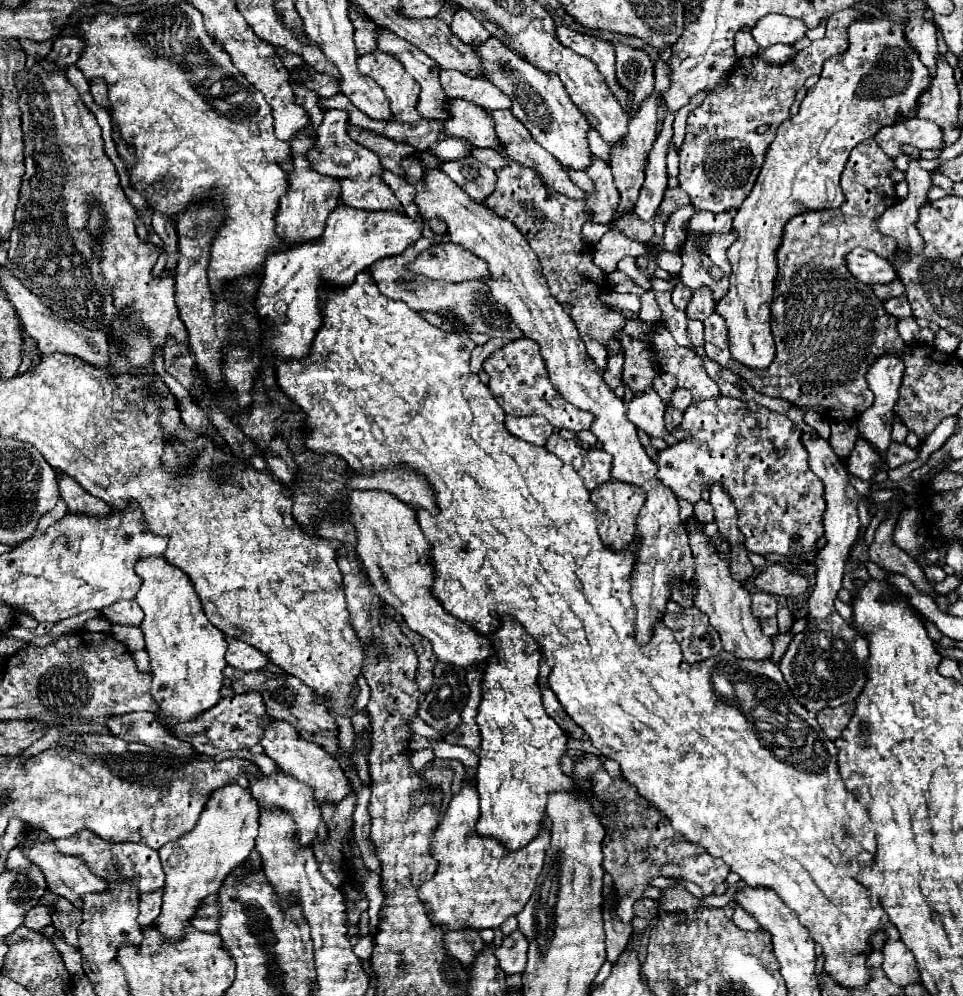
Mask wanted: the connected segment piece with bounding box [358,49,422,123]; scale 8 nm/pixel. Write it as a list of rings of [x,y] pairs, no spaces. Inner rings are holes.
[[[376,49],[368,55],[358,55],[358,69],[384,89],[396,121],[418,123],[422,119],[416,111],[420,85],[412,79],[412,75],[404,71],[404,65],[400,61]]]

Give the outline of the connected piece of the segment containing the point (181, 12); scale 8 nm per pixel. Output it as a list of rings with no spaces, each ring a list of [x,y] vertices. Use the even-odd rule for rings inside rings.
[[[180,3],[130,17],[100,13],[90,21],[82,21],[78,33],[86,49],[76,65],[88,81],[94,77],[106,79],[112,119],[118,123],[122,139],[134,147],[136,165],[130,169],[134,189],[138,189],[156,211],[168,217],[174,217],[188,203],[202,199],[208,191],[224,195],[226,223],[212,241],[208,269],[212,291],[220,293],[226,281],[260,271],[266,257],[282,247],[274,233],[274,217],[280,197],[288,191],[288,173],[280,169],[280,163],[290,159],[290,145],[276,139],[272,109],[264,101],[264,95],[248,83],[230,61],[230,55],[206,33],[200,11],[190,3]]]

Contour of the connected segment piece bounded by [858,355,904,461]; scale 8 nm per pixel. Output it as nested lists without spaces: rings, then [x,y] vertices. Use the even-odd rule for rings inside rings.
[[[882,355],[876,359],[876,363],[868,369],[866,373],[866,381],[870,391],[874,393],[874,405],[870,409],[866,409],[858,419],[858,435],[872,443],[874,449],[880,453],[882,461],[886,461],[886,451],[890,447],[890,433],[892,433],[892,421],[894,421],[894,405],[900,397],[900,383],[902,383],[902,373],[904,373],[904,363],[898,355]]]

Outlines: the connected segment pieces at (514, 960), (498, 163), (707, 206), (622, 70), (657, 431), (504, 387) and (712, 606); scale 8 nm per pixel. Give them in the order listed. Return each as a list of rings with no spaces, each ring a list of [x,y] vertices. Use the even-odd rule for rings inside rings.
[[[514,931],[510,937],[504,937],[502,947],[496,949],[496,959],[500,963],[500,969],[506,975],[522,973],[526,967],[526,951],[528,951],[528,941],[520,931]]]
[[[476,147],[474,151],[472,151],[472,157],[476,157],[478,161],[482,161],[484,165],[488,165],[490,169],[494,169],[494,171],[500,171],[500,169],[504,169],[504,167],[508,167],[508,161],[504,159],[504,157],[500,157],[496,151],[492,151],[492,149],[480,149],[480,147]]]
[[[842,9],[840,13],[844,15],[832,15],[828,19],[828,35],[824,39],[798,51],[796,57],[784,65],[770,65],[758,55],[738,59],[726,83],[706,95],[704,101],[690,111],[686,139],[680,151],[678,181],[696,209],[722,213],[730,209],[736,211],[740,203],[744,203],[756,183],[764,155],[776,137],[776,129],[782,121],[790,119],[796,91],[810,75],[820,75],[822,63],[830,55],[840,55],[848,49],[848,23],[866,15],[860,9]],[[760,125],[768,125],[768,131],[762,135],[756,131]]]
[[[624,43],[616,45],[616,79],[618,83],[632,95],[632,103],[636,103],[636,111],[640,103],[652,95],[654,73],[652,61],[642,49],[632,49]]]
[[[654,387],[634,393],[632,401],[626,403],[628,419],[650,437],[664,437],[668,433],[664,427],[664,411],[666,405],[662,403]]]
[[[520,337],[516,341],[506,343],[504,347],[496,349],[486,361],[484,371],[490,375],[490,391],[494,399],[500,403],[506,415],[542,415],[546,417],[556,429],[570,429],[570,431],[582,431],[592,427],[592,413],[580,411],[572,403],[566,403],[566,399],[552,387],[552,381],[548,379],[548,371],[544,367],[544,359],[538,351],[538,343],[532,343],[532,339]]]
[[[688,525],[690,529],[690,547],[696,559],[696,575],[690,585],[696,587],[694,605],[710,617],[710,625],[720,633],[724,651],[734,653],[738,659],[752,661],[768,661],[772,657],[774,645],[772,639],[760,631],[760,621],[750,611],[750,593],[730,577],[728,563],[714,551],[714,545],[704,535],[702,529]]]

